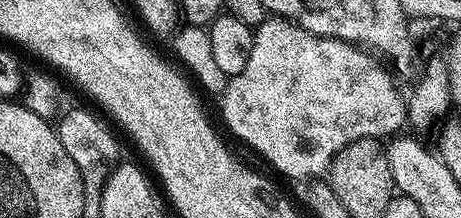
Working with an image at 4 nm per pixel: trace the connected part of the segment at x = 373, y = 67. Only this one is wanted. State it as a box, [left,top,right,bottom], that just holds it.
[219,18,409,181]

